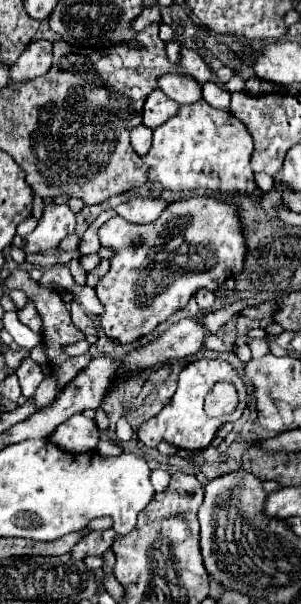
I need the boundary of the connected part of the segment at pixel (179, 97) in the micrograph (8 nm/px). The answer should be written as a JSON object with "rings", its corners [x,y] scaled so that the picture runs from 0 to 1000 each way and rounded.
{"rings":[[[535,124],[522,144],[588,171],[648,171],[668,164],[668,141],[615,124]]]}

